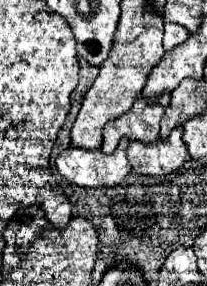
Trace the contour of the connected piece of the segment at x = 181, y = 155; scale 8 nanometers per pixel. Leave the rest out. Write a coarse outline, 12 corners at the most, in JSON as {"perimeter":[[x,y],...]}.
{"perimeter":[[183,128],[153,144],[131,142],[127,158],[141,176],[163,178],[187,160]]}

